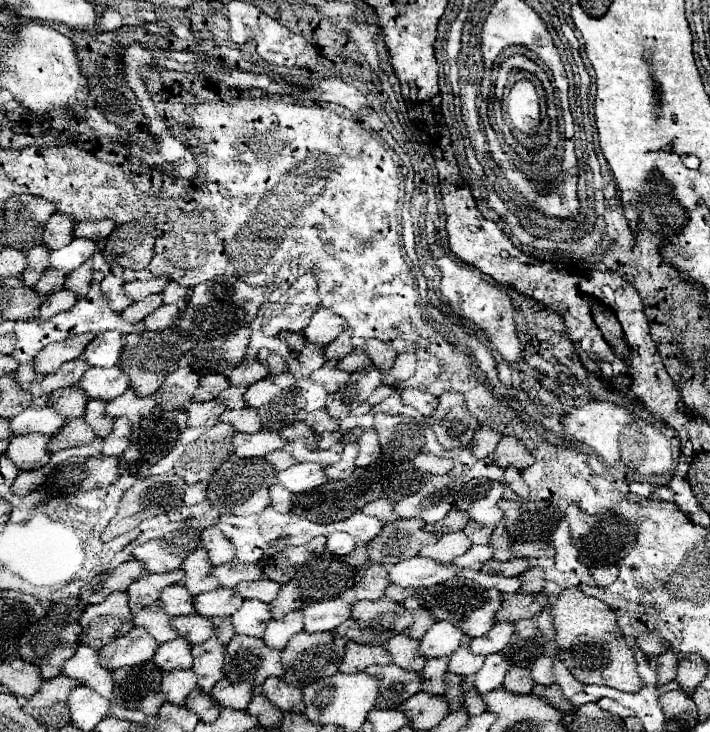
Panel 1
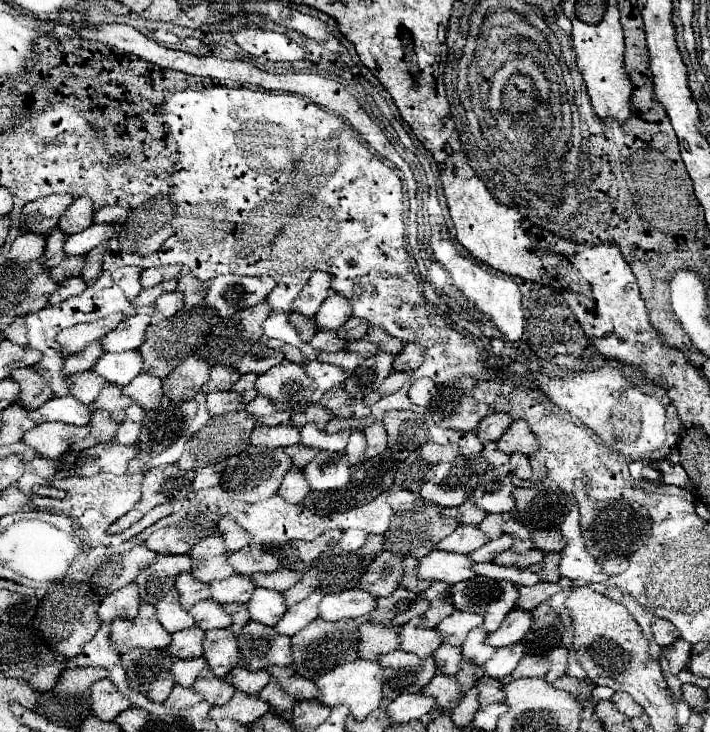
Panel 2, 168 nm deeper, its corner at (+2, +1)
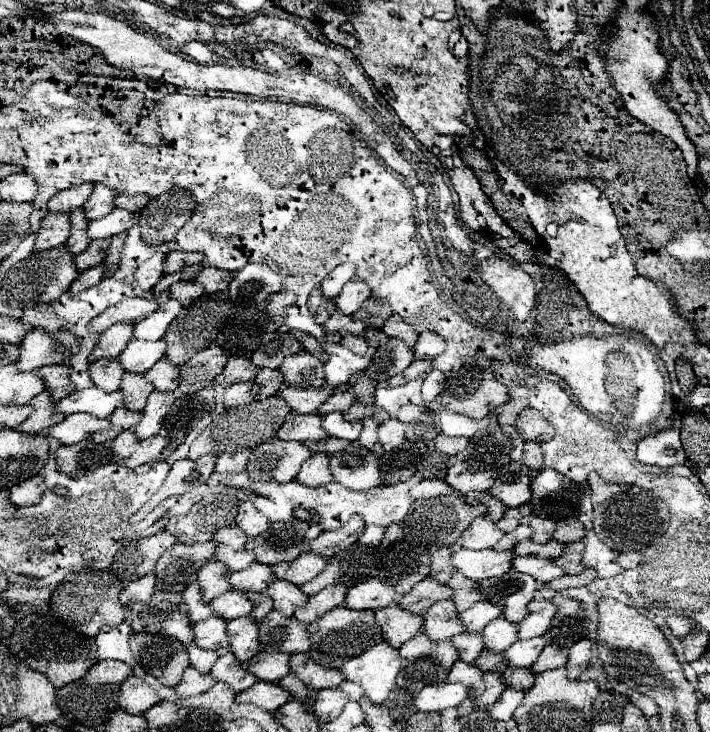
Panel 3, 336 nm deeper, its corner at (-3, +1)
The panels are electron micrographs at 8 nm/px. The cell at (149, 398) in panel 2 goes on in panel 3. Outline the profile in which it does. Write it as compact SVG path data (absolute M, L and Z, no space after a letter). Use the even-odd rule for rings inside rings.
M163 357L145 373L145 381L151 383L155 391L161 391L161 393L175 391L179 387L179 367L171 365L169 359Z

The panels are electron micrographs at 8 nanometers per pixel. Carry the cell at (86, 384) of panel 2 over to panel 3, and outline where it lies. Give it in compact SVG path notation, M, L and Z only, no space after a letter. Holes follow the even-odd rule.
M99 359L89 365L89 377L91 377L93 385L103 391L109 391L109 393L119 389L123 373L125 373L123 367L119 367L119 363L115 363L115 359Z

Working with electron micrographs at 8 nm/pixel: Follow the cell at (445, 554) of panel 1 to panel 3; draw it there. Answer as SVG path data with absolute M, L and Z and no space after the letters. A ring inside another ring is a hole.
M477 517L459 537L459 545L465 549L489 549L503 537L503 531L497 529L487 517Z

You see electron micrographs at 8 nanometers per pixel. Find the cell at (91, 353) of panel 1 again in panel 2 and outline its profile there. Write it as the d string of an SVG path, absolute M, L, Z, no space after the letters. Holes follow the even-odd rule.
M132 315L110 331L104 339L104 351L128 351L138 349L146 341L146 327L150 325L150 315Z

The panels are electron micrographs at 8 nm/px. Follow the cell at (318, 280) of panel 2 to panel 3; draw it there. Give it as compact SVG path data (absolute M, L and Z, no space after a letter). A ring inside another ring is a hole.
M343 263L339 267L335 267L323 281L321 281L321 293L325 299L335 299L339 295L339 291L343 289L343 285L347 281L351 281L355 275L355 265L353 263Z

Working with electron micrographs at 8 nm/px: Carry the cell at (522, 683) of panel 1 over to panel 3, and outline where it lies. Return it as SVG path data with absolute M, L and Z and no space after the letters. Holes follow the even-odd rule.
M549 645L541 651L537 661L531 665L531 671L533 673L543 673L543 671L549 671L549 669L565 667L565 663L567 663L567 647Z

